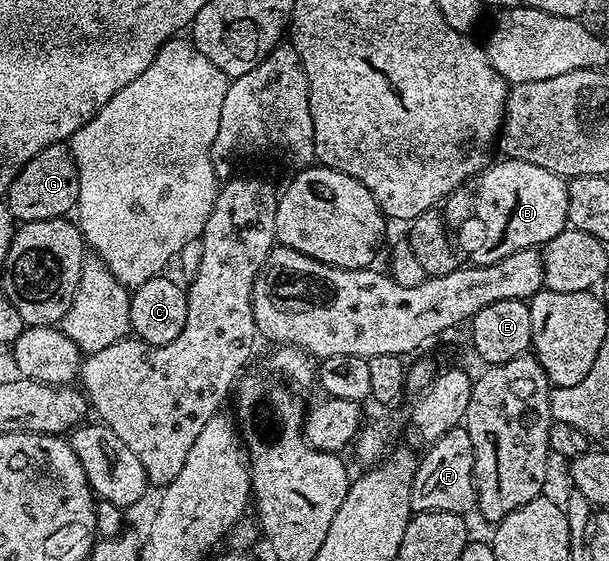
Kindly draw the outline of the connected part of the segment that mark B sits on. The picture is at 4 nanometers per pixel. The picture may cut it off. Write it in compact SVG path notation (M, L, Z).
M512 159L494 160L485 166L476 177L472 178L468 183L460 185L454 193L449 194L443 202L443 216L445 224L455 234L455 244L462 254L469 256L468 260L475 265L490 265L496 261L503 260L507 255L511 255L515 251L523 251L524 249L537 249L544 247L548 241L555 239L555 235L559 235L569 225L569 216L567 215L567 191L569 190L568 180L559 175L555 175L551 171L547 171L547 167L535 167L535 163L527 163L526 161L514 161Z

